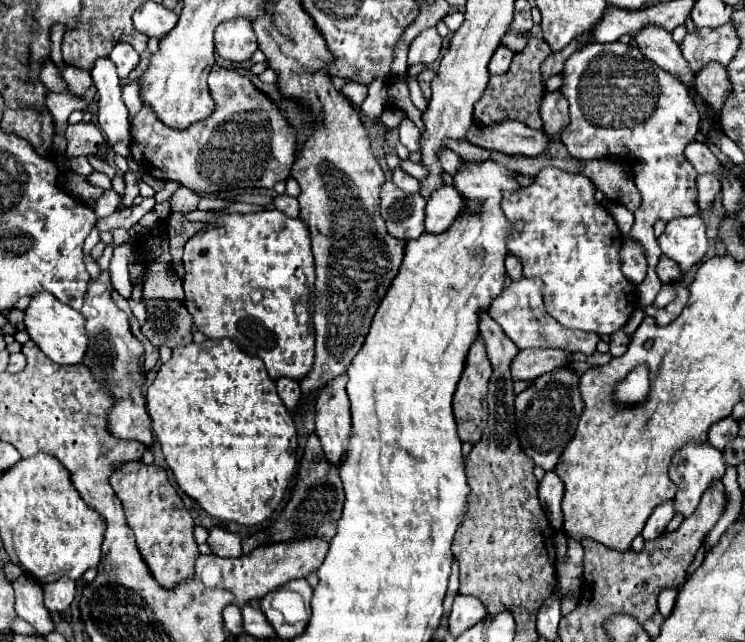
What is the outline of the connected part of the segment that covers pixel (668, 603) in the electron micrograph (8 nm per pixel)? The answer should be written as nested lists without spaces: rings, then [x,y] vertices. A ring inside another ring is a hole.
[[[670,587],[670,589],[666,589],[664,593],[660,593],[658,611],[660,611],[664,617],[668,617],[668,615],[672,613],[674,603],[676,603],[676,597],[678,597],[678,591],[680,591],[680,587]]]

